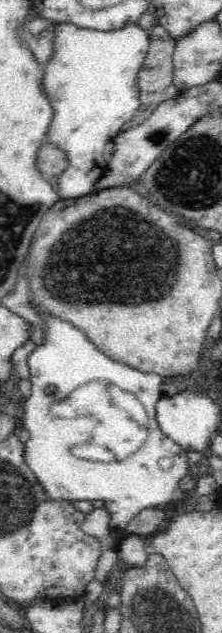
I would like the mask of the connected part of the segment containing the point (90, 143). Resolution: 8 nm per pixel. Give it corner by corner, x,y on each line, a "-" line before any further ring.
56,23
54,35
54,57
46,63
43,75
43,88
54,110
45,141
63,149
67,155
68,167
57,176
59,196
64,199
79,198
96,190
107,167
104,146
115,139
122,125
134,117
141,105
137,83
149,52
150,36
138,23
110,31

